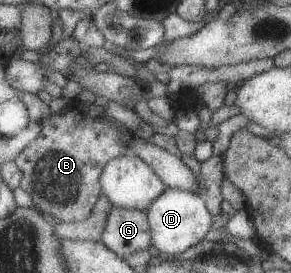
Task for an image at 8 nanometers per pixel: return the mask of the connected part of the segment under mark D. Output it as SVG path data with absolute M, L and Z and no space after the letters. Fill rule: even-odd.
M167 188L151 205L147 212L153 235L152 245L162 255L172 257L201 243L203 237L211 231L214 215L209 213L205 197L191 190Z

